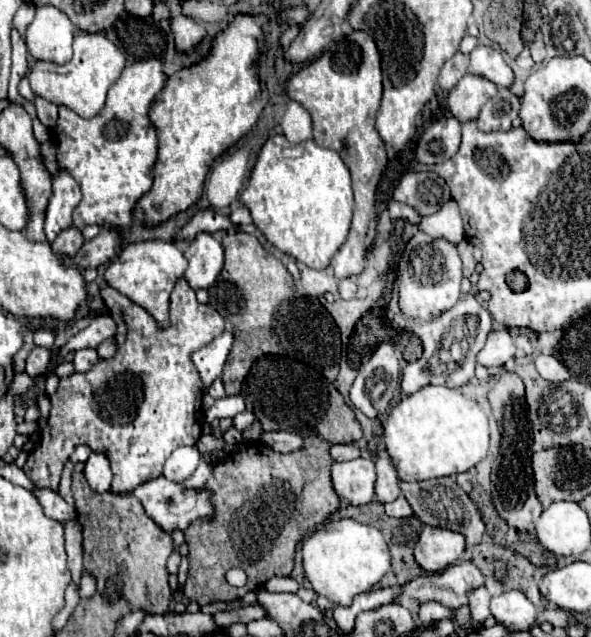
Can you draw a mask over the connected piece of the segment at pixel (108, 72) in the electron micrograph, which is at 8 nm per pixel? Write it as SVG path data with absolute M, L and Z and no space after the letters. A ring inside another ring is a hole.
M80 31L74 37L74 57L68 63L58 65L50 61L36 61L34 69L28 73L28 79L32 91L38 97L44 97L54 105L66 105L80 117L94 117L104 107L108 87L120 77L124 63L126 59L122 51L108 41L104 33Z

